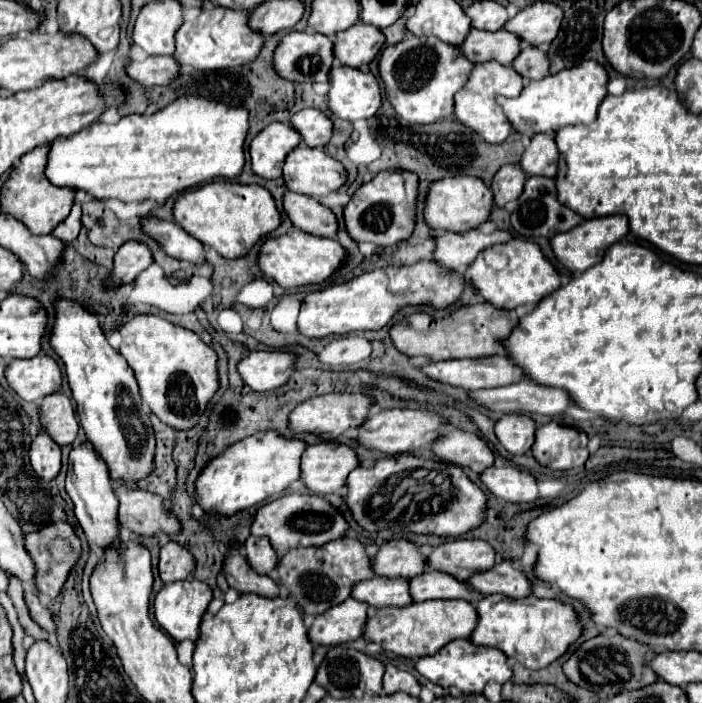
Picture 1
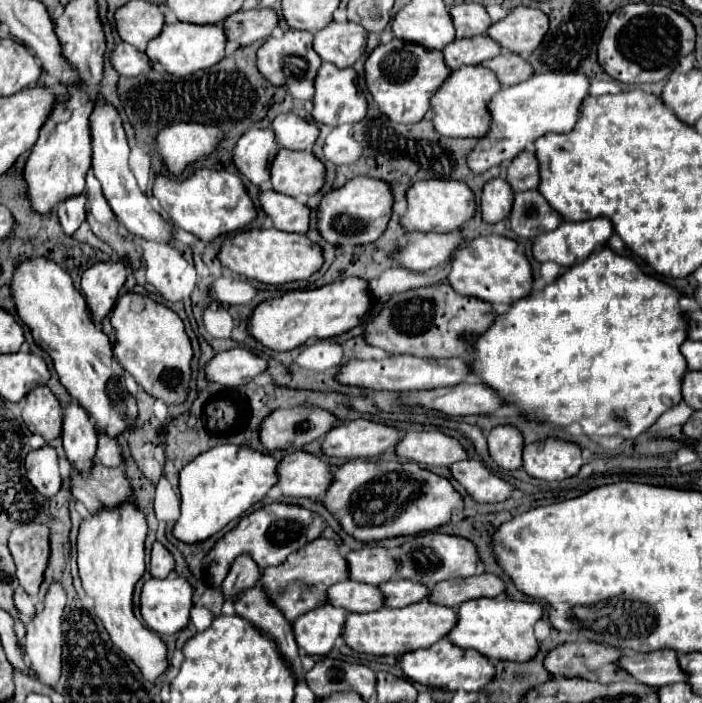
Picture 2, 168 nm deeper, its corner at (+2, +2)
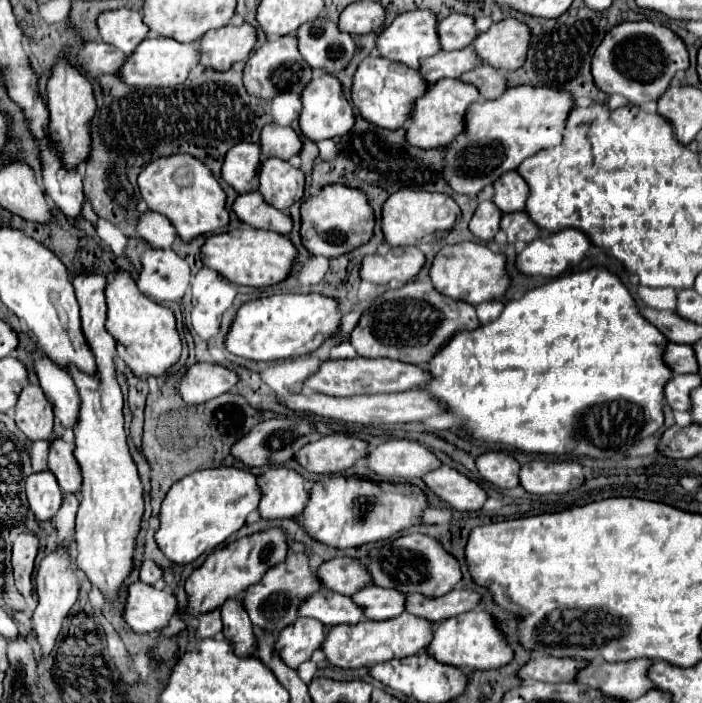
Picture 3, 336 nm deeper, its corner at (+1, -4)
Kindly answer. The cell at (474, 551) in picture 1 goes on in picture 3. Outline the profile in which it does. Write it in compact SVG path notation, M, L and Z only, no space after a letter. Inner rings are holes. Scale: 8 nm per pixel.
M424 534L398 536L396 540L382 540L374 544L374 548L370 548L368 552L366 568L374 586L394 588L402 594L418 592L436 598L450 592L462 580L458 560L452 554L448 554L438 540Z

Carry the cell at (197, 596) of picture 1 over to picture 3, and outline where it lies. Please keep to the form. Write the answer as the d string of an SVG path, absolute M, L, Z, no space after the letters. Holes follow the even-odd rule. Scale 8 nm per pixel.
M132 582L128 586L128 598L122 614L132 632L162 630L176 612L178 602L172 592L156 590L144 582Z

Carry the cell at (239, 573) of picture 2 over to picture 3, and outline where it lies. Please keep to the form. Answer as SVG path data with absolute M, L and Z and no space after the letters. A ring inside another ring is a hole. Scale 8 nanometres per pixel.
M228 600L222 606L222 622L226 640L234 640L234 650L238 656L254 656L254 626L244 612L240 600Z

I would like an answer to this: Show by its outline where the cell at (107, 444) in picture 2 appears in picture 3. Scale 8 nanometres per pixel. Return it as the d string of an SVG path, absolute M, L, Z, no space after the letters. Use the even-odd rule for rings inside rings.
M78 274L72 278L72 286L78 294L80 322L84 338L96 358L96 374L86 374L78 368L68 366L68 372L80 394L78 424L74 424L74 458L82 472L80 508L76 516L76 564L90 582L110 600L116 598L122 582L132 570L134 538L140 530L144 512L142 484L138 478L136 464L128 452L124 418L122 418L122 392L116 380L116 344L106 332L106 300L104 286L106 278L100 274Z

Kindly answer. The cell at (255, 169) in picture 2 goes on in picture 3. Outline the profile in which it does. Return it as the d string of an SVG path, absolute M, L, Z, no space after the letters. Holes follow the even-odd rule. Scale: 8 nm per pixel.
M242 142L226 152L222 164L222 178L238 194L246 194L258 188L258 166L260 166L258 144Z

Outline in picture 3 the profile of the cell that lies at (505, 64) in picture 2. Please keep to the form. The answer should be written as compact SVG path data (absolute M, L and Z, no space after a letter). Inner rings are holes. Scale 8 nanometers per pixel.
M480 64L476 66L474 70L462 74L458 80L466 82L466 84L474 84L478 88L478 92L488 98L488 100L494 100L498 96L504 94L506 90L506 80L504 80L504 74L498 72L496 68L490 68L488 64Z

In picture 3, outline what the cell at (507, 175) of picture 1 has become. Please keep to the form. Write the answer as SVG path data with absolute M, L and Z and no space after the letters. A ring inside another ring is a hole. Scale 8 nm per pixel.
M486 200L474 212L474 216L470 220L470 230L482 242L494 240L496 232L500 230L500 218L502 218L502 212L498 212L498 208L494 206L494 202Z

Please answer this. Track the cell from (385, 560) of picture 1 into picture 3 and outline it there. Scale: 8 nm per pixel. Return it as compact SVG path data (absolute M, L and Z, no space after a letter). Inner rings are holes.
M334 558L322 562L316 568L316 574L322 588L344 596L352 596L356 590L370 584L368 570L356 558Z

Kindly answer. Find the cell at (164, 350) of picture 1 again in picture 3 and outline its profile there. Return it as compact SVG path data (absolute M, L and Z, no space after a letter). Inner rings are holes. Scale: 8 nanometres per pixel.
M116 268L106 278L106 304L108 304L108 320L106 330L114 336L118 346L118 356L130 366L130 370L138 378L164 374L174 362L178 362L182 352L182 342L176 330L176 320L170 308L152 302L148 296L140 292L134 278L128 270Z

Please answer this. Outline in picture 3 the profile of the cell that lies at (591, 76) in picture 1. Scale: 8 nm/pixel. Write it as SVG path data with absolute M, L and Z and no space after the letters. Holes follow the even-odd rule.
M514 86L496 100L480 98L464 112L464 132L460 132L446 148L446 184L456 194L476 196L504 172L516 170L526 158L558 146L570 108L572 98L564 90L546 86Z

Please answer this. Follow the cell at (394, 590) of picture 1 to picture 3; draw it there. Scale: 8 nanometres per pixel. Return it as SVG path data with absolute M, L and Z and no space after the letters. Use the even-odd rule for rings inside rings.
M318 590L298 606L298 616L320 620L324 626L336 626L336 624L358 624L364 618L364 612L342 594Z

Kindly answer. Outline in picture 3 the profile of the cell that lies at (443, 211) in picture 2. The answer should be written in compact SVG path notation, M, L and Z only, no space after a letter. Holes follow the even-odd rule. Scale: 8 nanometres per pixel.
M402 188L388 196L382 204L382 234L388 246L418 246L422 238L448 232L460 216L458 204L440 192L418 192Z

